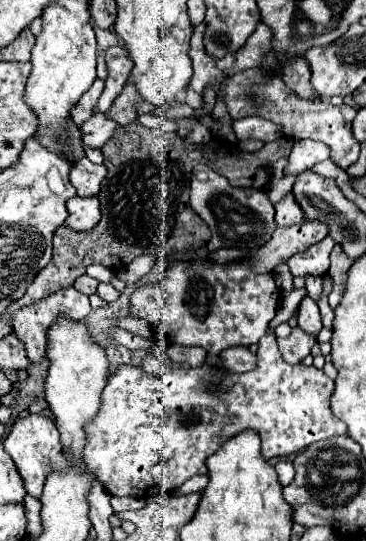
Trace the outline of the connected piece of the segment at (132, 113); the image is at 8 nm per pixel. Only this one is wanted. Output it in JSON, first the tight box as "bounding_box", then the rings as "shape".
{"bounding_box":[108,81,142,125],"shape":[[[128,81],[126,87],[124,87],[124,91],[122,91],[122,95],[120,95],[120,97],[114,101],[114,105],[110,107],[108,115],[110,115],[114,121],[118,121],[120,125],[128,125],[128,123],[132,123],[132,121],[138,119],[136,105],[138,105],[140,101],[142,101],[142,95],[138,93],[136,85],[134,85],[132,81]]]}

